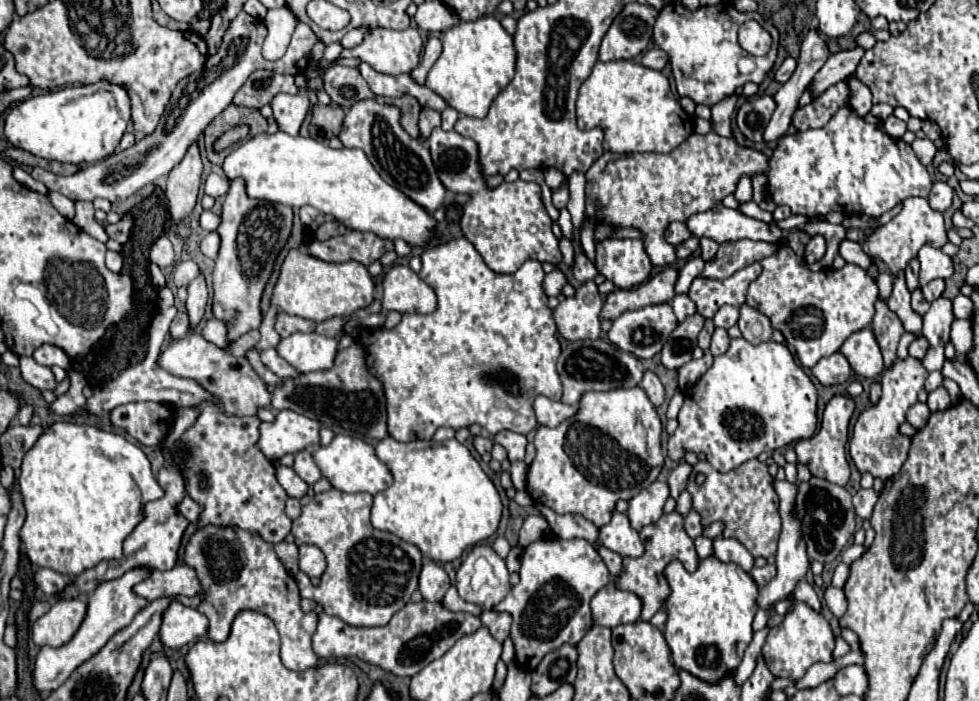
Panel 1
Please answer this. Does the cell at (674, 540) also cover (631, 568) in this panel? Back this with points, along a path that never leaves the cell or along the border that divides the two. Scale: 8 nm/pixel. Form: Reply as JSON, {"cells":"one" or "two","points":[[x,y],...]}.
{"cells":"one","points":[[647,555]]}

